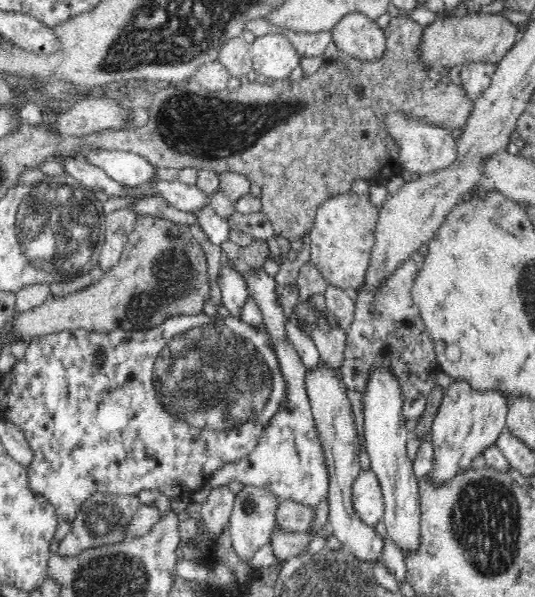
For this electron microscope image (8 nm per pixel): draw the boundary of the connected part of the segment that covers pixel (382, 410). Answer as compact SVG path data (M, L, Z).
M388 369L379 370L368 382L367 391L363 394L363 400L365 449L370 457L370 469L379 479L385 505L382 523L386 525L387 535L389 535L392 543L396 545L406 559L419 549L421 499L419 480L413 472L413 462L410 461L406 454L406 439L411 434L404 426L406 419L401 411L401 389L397 378L393 377L393 374L389 373Z

